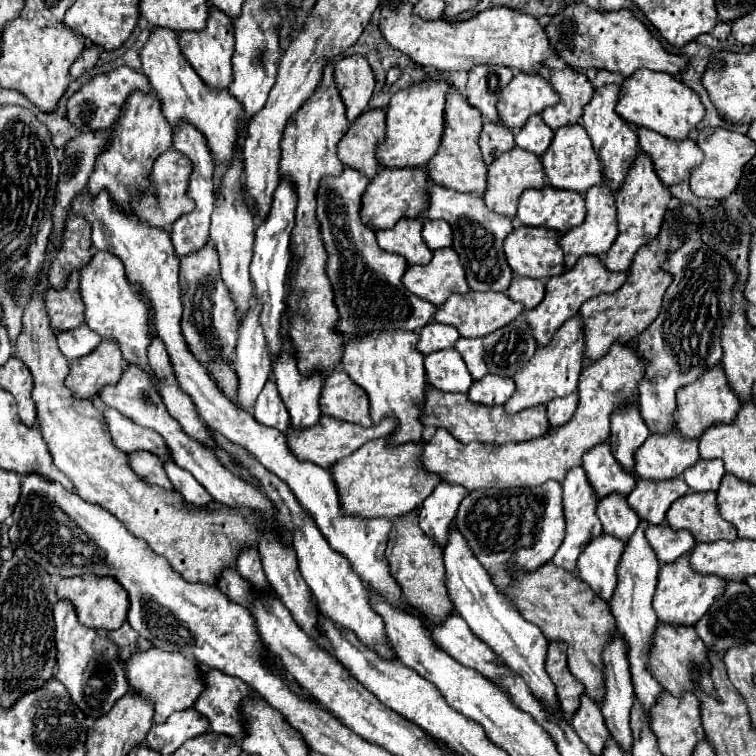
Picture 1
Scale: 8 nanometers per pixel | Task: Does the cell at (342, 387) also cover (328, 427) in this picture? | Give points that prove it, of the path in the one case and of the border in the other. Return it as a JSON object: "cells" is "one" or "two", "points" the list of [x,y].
{"cells":"two","points":[[323,414],[349,421],[350,423],[357,423],[364,427],[369,427],[373,424]]}

